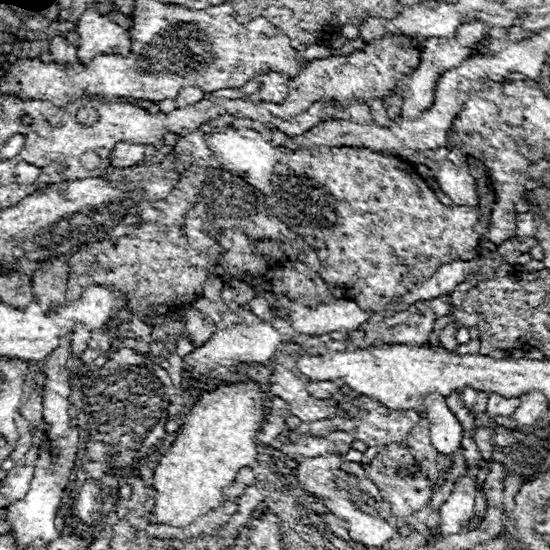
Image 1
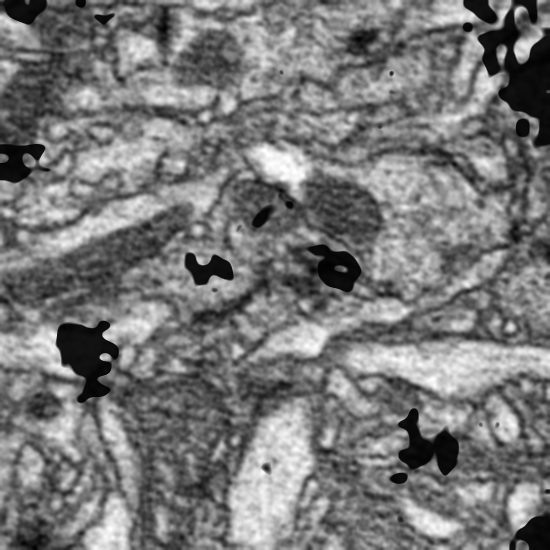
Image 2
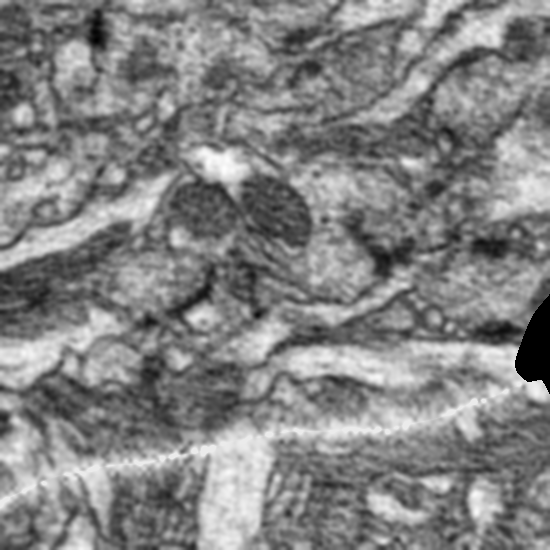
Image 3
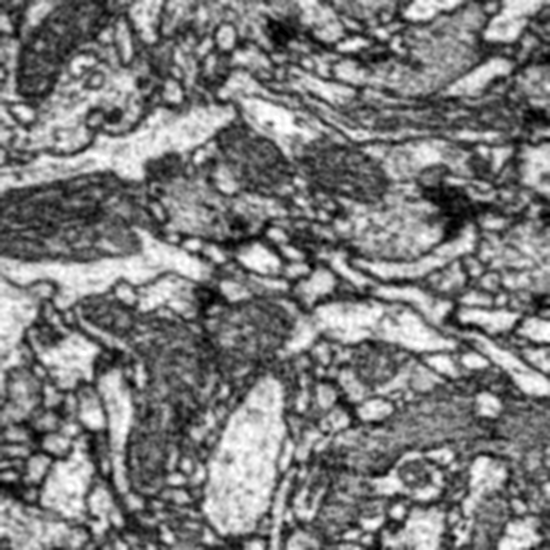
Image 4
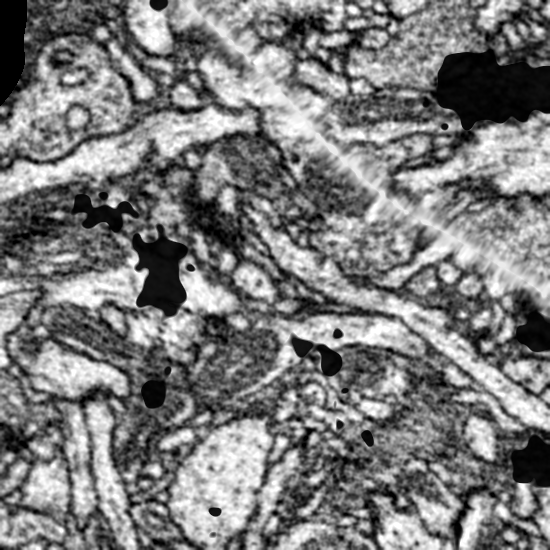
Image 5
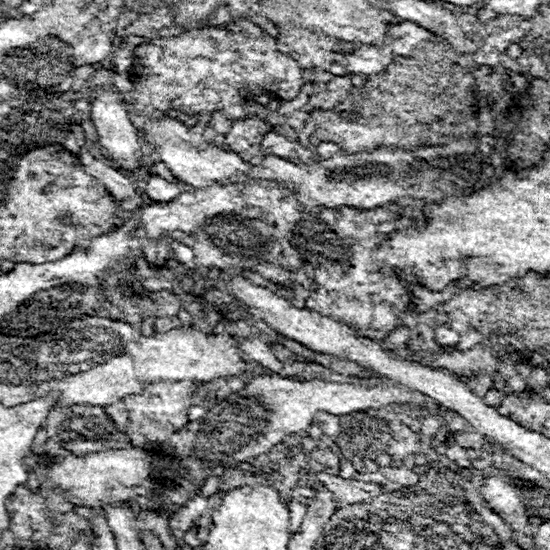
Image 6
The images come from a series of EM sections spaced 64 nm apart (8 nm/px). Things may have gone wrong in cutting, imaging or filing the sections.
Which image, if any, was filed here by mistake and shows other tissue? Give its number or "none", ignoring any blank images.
none

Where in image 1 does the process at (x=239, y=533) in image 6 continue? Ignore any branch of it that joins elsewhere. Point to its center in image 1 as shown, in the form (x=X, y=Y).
(x=215, y=442)

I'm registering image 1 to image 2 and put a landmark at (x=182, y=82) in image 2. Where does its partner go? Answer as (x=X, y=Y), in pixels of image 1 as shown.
(x=146, y=71)

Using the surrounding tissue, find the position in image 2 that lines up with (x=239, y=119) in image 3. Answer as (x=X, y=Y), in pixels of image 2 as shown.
(x=302, y=117)

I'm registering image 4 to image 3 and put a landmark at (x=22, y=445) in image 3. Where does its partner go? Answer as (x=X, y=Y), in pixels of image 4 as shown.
(x=65, y=350)

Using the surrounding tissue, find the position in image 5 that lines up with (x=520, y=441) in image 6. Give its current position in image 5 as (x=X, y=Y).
(x=507, y=393)

